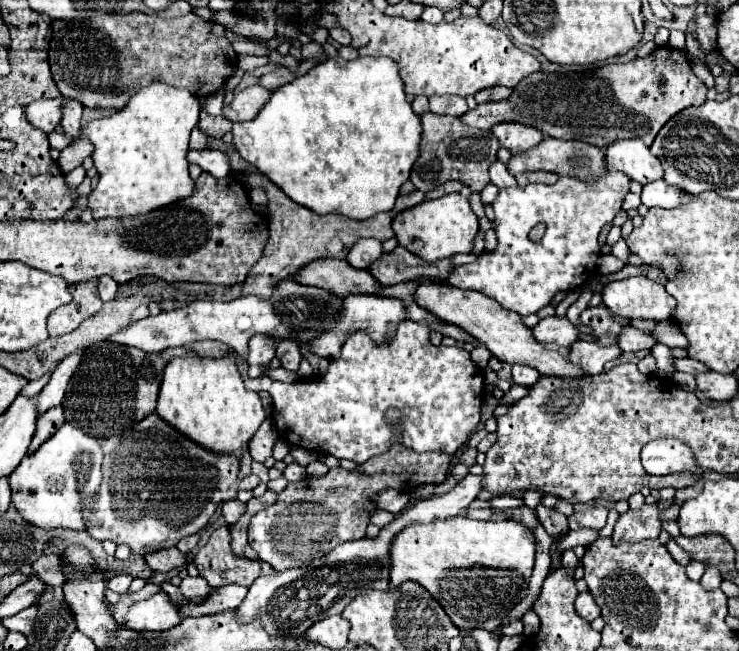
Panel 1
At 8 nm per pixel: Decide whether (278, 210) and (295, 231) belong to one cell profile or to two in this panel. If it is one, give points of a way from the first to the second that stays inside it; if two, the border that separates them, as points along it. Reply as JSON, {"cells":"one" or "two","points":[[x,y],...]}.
{"cells":"one","points":[[293,217]]}

